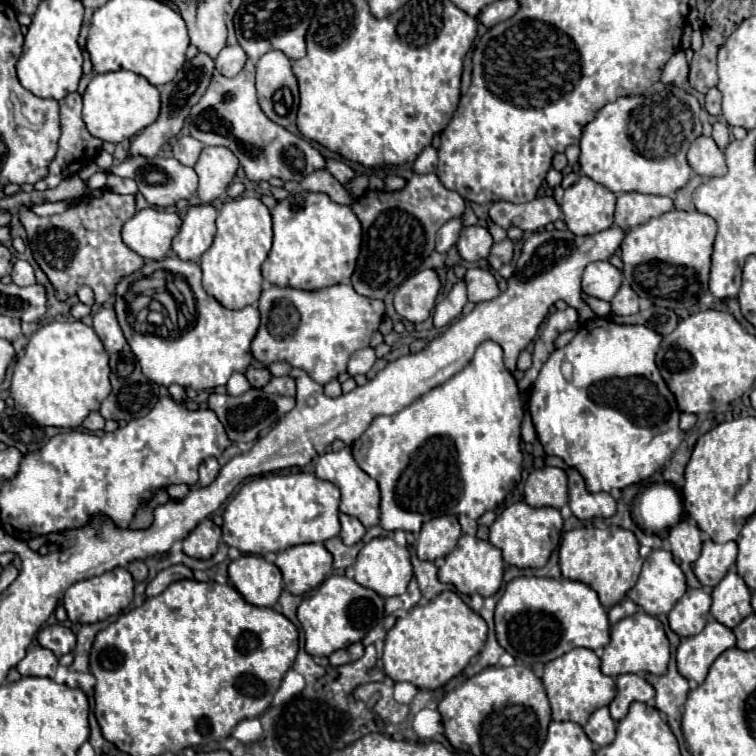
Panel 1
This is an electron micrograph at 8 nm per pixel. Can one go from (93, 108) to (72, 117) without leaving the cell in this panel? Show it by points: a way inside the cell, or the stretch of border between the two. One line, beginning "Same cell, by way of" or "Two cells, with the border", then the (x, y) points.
Two cells, with the border (82, 96), (82, 118), (84, 119), (84, 124), (86, 125), (88, 132), (90, 132), (92, 136), (100, 138), (100, 140), (103, 141)

